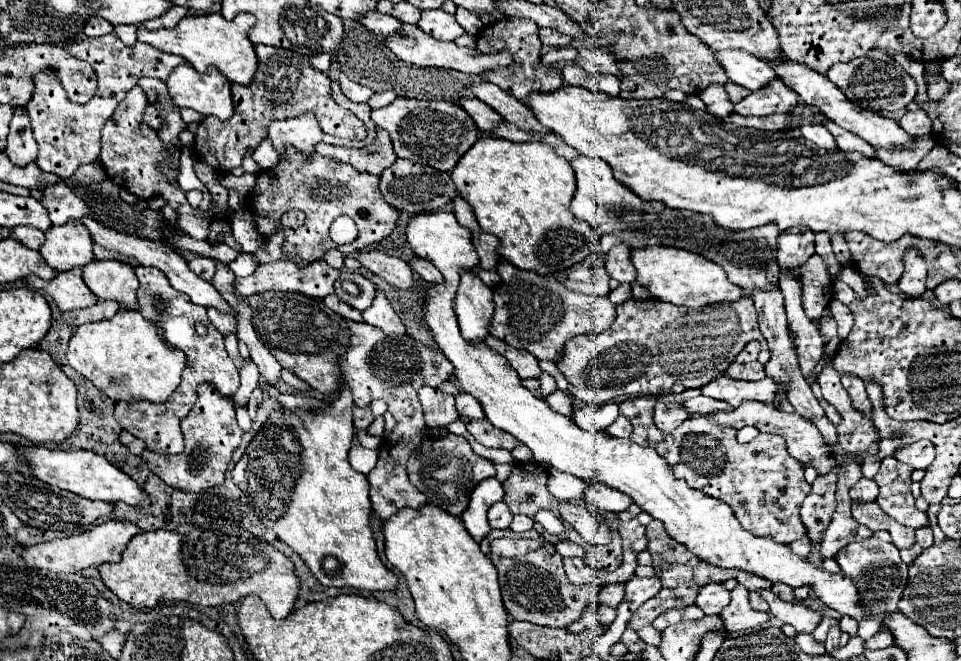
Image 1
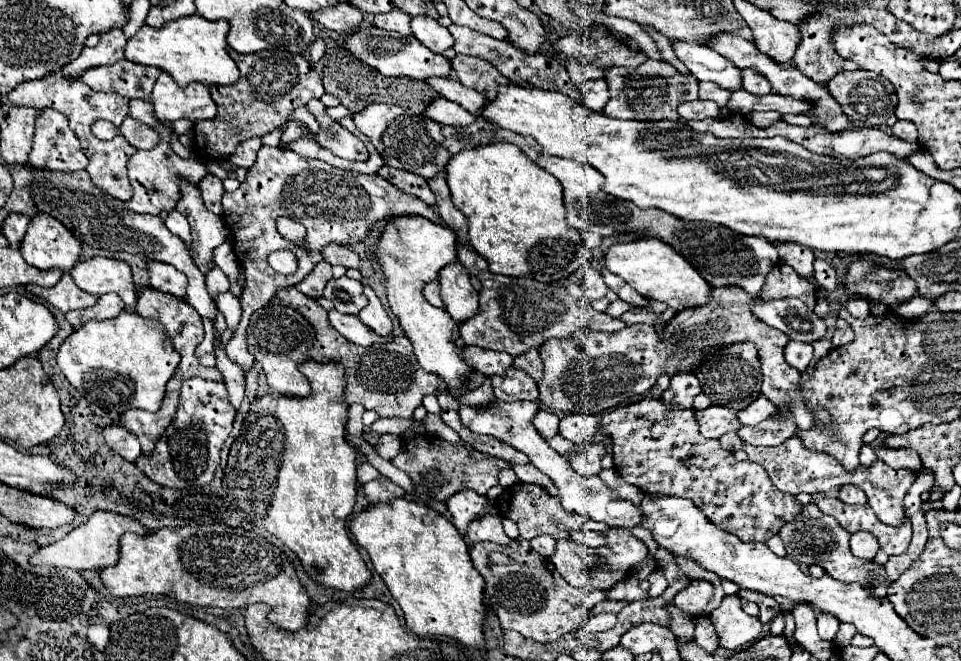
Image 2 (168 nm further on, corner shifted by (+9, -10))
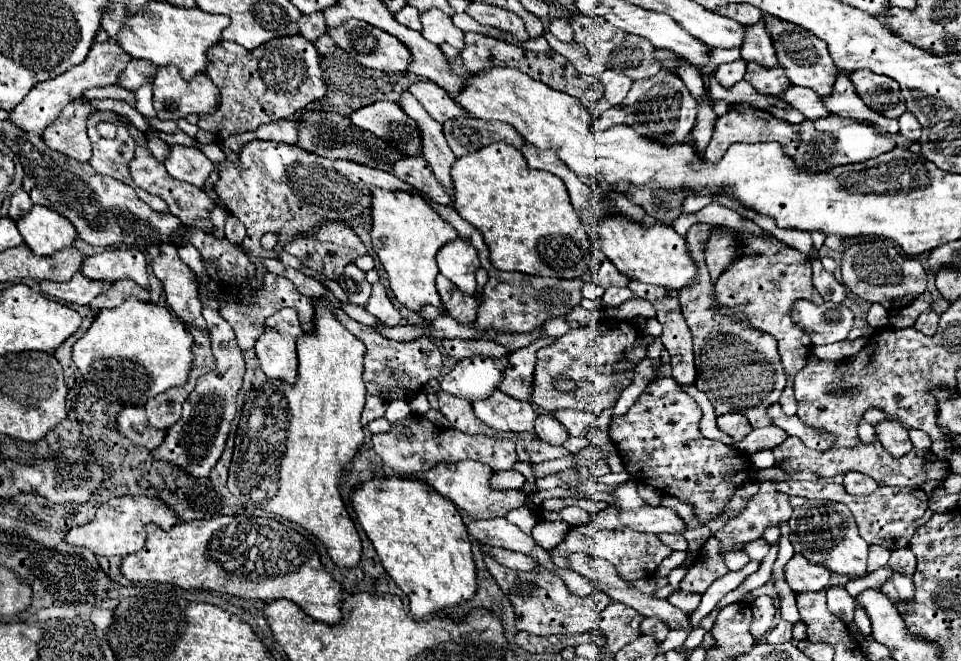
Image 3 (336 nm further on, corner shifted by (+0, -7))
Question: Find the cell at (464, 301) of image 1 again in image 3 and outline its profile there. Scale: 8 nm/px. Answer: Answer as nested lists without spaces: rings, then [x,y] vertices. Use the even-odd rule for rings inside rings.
[[[458,238],[454,244],[444,246],[438,252],[438,268],[440,272],[452,280],[464,294],[478,294],[478,284],[476,284],[476,270],[480,268],[478,254],[474,246],[470,246],[466,240]]]

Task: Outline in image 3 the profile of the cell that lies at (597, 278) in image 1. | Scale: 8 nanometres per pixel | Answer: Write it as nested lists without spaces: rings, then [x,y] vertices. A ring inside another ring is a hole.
[[[604,260],[600,264],[600,268],[598,268],[598,272],[594,276],[596,276],[596,282],[602,288],[610,288],[610,286],[620,286],[622,288],[628,282],[628,278],[624,274],[618,274],[618,270],[614,268],[614,264],[608,262],[608,260]]]

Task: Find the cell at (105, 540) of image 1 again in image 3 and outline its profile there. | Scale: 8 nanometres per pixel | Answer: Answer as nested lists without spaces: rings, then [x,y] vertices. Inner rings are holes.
[[[122,496],[122,498],[114,498],[114,500],[108,500],[106,504],[102,504],[92,522],[88,522],[84,526],[74,526],[66,534],[64,540],[66,540],[66,544],[88,548],[96,556],[120,556],[120,558],[124,558],[128,554],[138,552],[144,546],[144,540],[146,540],[144,526],[150,522],[162,530],[170,530],[178,522],[178,518],[176,518],[176,514],[172,514],[172,510],[168,510],[168,506],[164,506],[156,498]]]

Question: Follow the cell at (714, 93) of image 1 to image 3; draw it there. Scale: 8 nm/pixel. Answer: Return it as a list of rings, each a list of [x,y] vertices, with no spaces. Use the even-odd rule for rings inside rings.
[[[736,60],[730,64],[720,64],[718,70],[714,72],[714,78],[720,82],[722,88],[732,88],[736,82],[744,78],[744,72],[746,72],[746,62]]]

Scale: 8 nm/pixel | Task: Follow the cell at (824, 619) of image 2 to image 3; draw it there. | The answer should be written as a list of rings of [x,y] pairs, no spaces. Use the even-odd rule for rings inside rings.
[[[830,586],[828,588],[828,608],[846,626],[852,624],[852,618],[854,618],[854,598],[844,588],[840,588],[840,586]]]

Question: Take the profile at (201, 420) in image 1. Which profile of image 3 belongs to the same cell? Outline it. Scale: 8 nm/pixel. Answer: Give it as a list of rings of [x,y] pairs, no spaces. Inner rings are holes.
[[[210,292],[210,302],[208,302],[208,306],[202,308],[202,316],[208,324],[208,334],[212,340],[212,352],[216,358],[216,366],[212,372],[198,378],[196,388],[192,390],[192,394],[188,396],[188,400],[184,404],[182,418],[166,430],[164,442],[150,452],[154,460],[162,460],[172,466],[178,466],[194,478],[208,476],[210,470],[216,466],[216,462],[222,456],[228,432],[230,432],[234,416],[236,416],[236,398],[242,390],[242,376],[246,370],[242,350],[238,348],[236,338],[234,338],[234,330],[220,316],[218,308],[220,308],[220,304],[216,300],[216,294]]]

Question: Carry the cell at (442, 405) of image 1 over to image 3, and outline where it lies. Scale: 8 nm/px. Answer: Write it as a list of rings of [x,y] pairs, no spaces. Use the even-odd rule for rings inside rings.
[[[472,356],[460,360],[452,372],[440,378],[442,392],[466,398],[468,402],[486,400],[502,382],[506,358],[494,360],[486,356]]]

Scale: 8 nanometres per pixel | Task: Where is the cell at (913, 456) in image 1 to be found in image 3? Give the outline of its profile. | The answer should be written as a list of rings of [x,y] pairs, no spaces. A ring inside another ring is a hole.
[[[884,420],[882,424],[878,424],[876,426],[876,436],[878,436],[878,442],[894,458],[902,458],[904,454],[908,454],[914,448],[910,438],[908,438],[908,430],[894,420]]]

